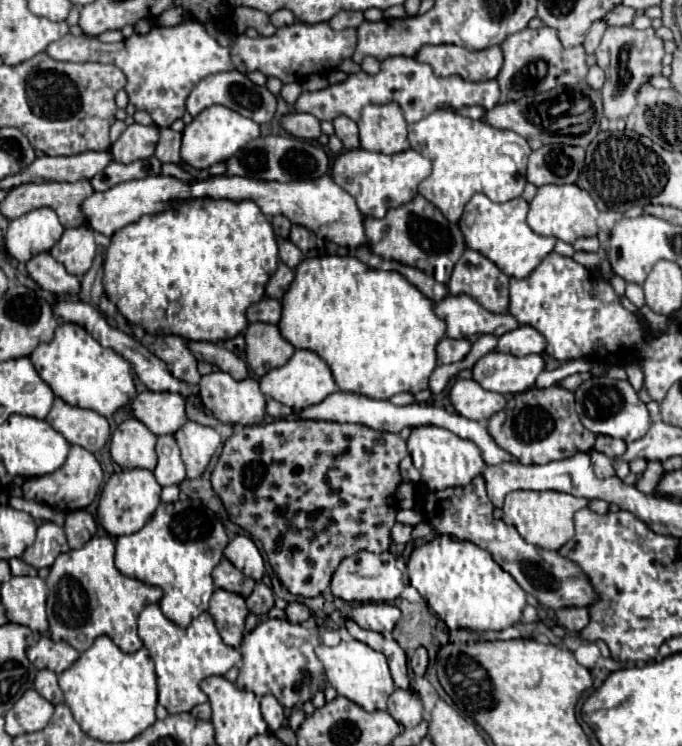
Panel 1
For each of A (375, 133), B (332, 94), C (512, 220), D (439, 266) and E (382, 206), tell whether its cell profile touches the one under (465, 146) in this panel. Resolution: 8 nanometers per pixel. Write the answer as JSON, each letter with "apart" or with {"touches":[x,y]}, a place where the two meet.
{"A":{"touches":[406,136]},"B":{"touches":[425,116]},"C":{"touches":[487,197]},"D":{"touches":[437,209]},"E":{"touches":[427,159]}}

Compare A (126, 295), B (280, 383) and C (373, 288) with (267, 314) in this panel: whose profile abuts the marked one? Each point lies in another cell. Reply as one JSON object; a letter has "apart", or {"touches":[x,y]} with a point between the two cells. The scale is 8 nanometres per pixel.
{"A":{"touches":[248,307]},"B":"apart","C":{"touches":[280,313]}}

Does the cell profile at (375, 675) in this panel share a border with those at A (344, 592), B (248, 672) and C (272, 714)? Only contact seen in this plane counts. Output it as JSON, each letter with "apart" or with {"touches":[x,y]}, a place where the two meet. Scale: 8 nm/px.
{"A":"apart","B":{"touches":[321,663]},"C":"apart"}

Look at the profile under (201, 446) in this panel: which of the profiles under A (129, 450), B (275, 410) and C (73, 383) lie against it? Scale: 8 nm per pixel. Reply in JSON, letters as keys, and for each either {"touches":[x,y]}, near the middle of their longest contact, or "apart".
{"A":"apart","B":"apart","C":"apart"}

